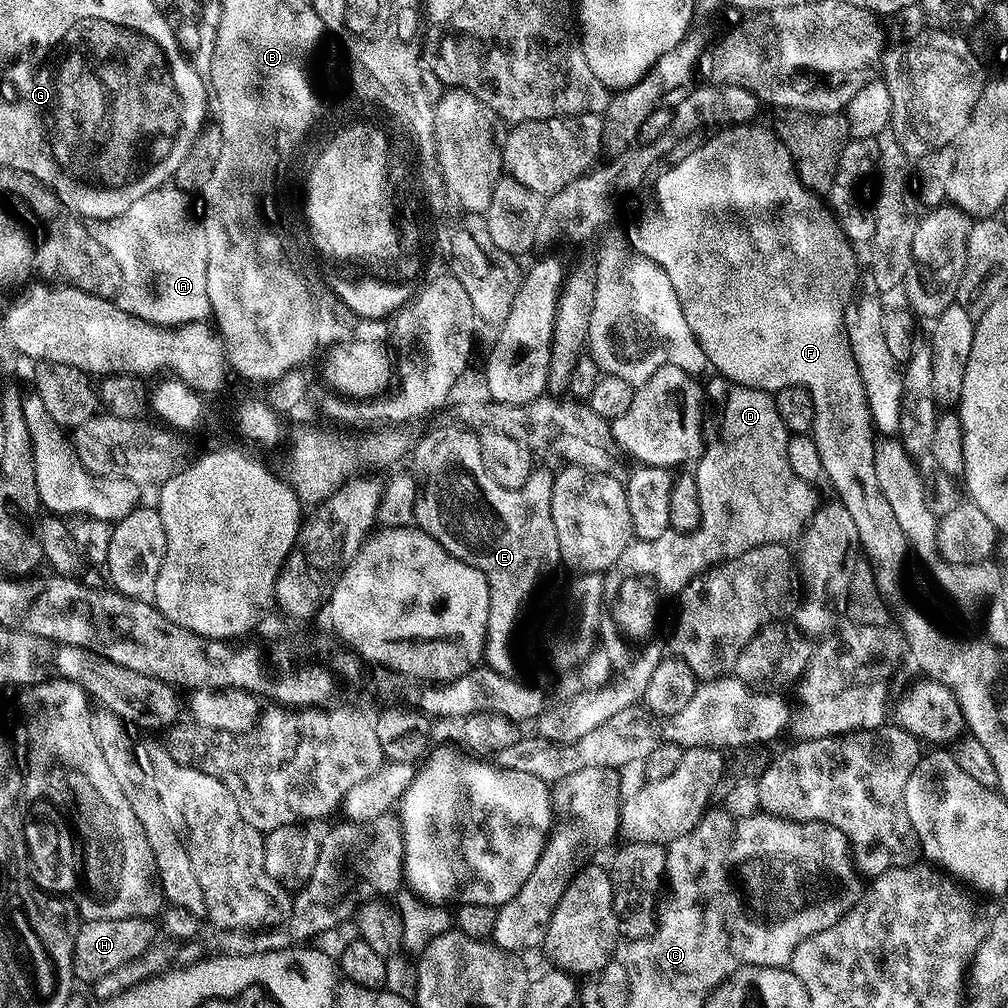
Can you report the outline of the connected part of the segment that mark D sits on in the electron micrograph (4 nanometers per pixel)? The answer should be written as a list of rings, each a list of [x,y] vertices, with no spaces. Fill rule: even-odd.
[[[715,378],[706,384],[706,396],[709,401],[716,400],[716,409],[711,409],[710,423],[706,428],[706,435],[704,437],[704,447],[695,461],[696,472],[694,471],[694,479],[696,481],[696,497],[700,503],[700,525],[690,533],[667,531],[663,532],[658,538],[653,540],[637,540],[633,539],[628,546],[628,556],[644,556],[644,552],[648,552],[648,564],[644,564],[644,572],[648,572],[648,580],[640,580],[640,584],[644,588],[648,588],[650,594],[658,594],[658,598],[662,602],[658,604],[667,605],[669,602],[675,601],[677,597],[683,593],[684,589],[697,579],[701,574],[708,571],[710,568],[716,567],[718,564],[724,563],[725,560],[733,560],[735,556],[746,554],[755,548],[763,548],[765,546],[776,546],[781,542],[779,540],[788,540],[791,538],[799,537],[802,528],[801,526],[807,525],[808,521],[816,515],[818,511],[818,503],[816,504],[816,492],[812,489],[813,485],[809,481],[795,476],[791,470],[783,470],[780,472],[780,464],[787,461],[788,458],[788,441],[790,433],[788,428],[778,418],[778,410],[776,409],[776,401],[769,393],[763,392],[760,388],[741,388],[733,386],[729,381],[723,378]]]

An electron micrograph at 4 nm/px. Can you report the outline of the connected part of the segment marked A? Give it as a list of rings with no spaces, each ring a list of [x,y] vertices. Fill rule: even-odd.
[[[157,186],[140,198],[118,218],[97,220],[91,229],[96,241],[112,255],[116,269],[120,271],[120,287],[118,289],[119,311],[135,318],[140,322],[147,322],[152,326],[168,326],[164,324],[191,325],[193,322],[204,322],[211,317],[212,303],[206,294],[206,266],[208,265],[208,251],[206,238],[199,219],[192,217],[188,209],[189,193],[175,186],[163,188]]]

